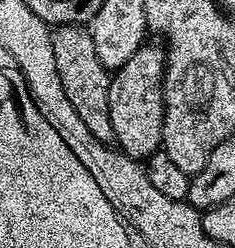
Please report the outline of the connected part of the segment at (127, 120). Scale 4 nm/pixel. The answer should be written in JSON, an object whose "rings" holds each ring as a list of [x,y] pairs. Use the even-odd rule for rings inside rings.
{"rings":[[[143,44],[137,51],[137,55],[133,55],[133,59],[129,59],[129,63],[125,63],[125,67],[114,70],[109,87],[109,120],[113,123],[115,145],[119,152],[140,163],[146,162],[148,157],[160,152],[163,144],[163,67],[165,53],[158,44],[156,45]]]}

